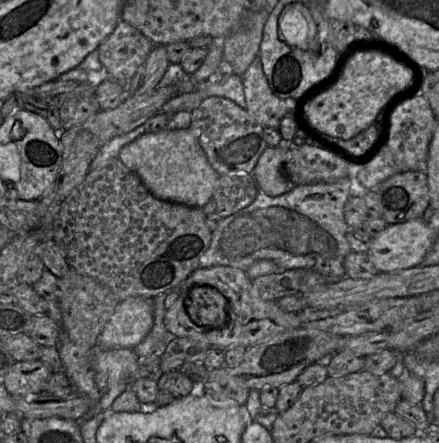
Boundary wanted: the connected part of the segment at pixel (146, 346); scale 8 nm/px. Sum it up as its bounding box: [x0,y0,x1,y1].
[133,292,173,359]

